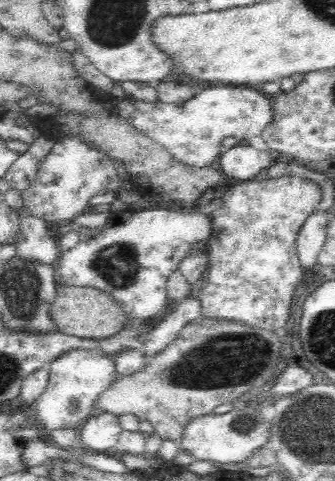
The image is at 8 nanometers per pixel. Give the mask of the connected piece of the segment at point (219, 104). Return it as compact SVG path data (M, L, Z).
M211 87L197 89L197 93L181 105L157 101L147 103L137 99L115 104L115 114L131 118L135 129L145 132L155 143L162 145L176 160L203 167L217 164L223 151L220 141L224 137L237 137L241 143L250 143L271 125L273 105L258 87Z

